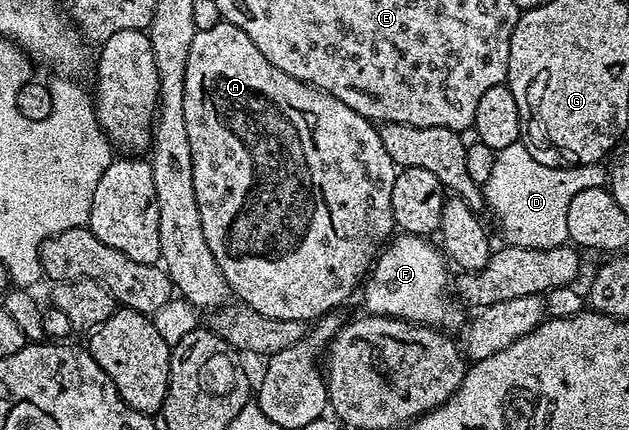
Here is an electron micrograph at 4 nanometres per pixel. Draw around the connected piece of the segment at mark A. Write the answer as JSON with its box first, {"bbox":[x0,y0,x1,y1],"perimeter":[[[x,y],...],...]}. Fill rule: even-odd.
{"bbox":[183,21,399,321],"perimeter":[[[216,21],[210,27],[202,26],[198,30],[195,41],[191,41],[191,53],[187,53],[187,77],[183,85],[183,121],[187,121],[187,141],[191,141],[191,161],[193,162],[193,184],[195,185],[195,201],[199,209],[199,221],[203,223],[203,237],[207,237],[207,245],[211,249],[211,253],[215,257],[215,261],[219,265],[219,269],[223,273],[228,290],[238,295],[236,297],[242,304],[257,310],[264,317],[275,319],[301,319],[306,321],[316,321],[323,315],[336,312],[340,303],[345,303],[353,295],[353,290],[362,286],[363,280],[368,276],[379,252],[390,242],[391,236],[395,231],[393,222],[393,214],[391,213],[391,189],[395,185],[395,177],[399,170],[396,163],[391,161],[391,156],[387,153],[387,149],[383,149],[383,141],[381,140],[380,130],[370,120],[364,119],[359,113],[355,113],[355,109],[351,109],[347,105],[343,105],[343,101],[339,101],[335,97],[331,97],[325,91],[321,91],[317,87],[312,87],[310,83],[291,77],[287,73],[283,73],[283,69],[275,69],[275,65],[271,65],[271,61],[267,61],[267,57],[263,57],[263,53],[259,53],[259,49],[255,49],[255,45],[251,41],[251,37],[247,37],[247,33],[243,33],[243,29],[239,29],[235,25],[224,21]]]}

